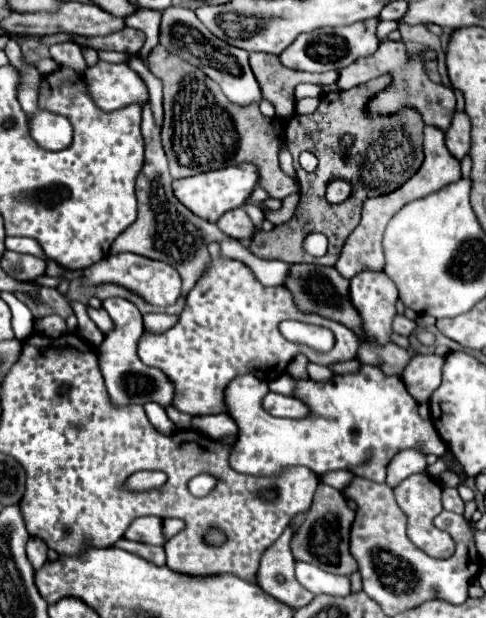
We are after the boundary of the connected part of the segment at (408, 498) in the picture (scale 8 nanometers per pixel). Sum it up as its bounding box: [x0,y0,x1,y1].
[394,474,454,558]

